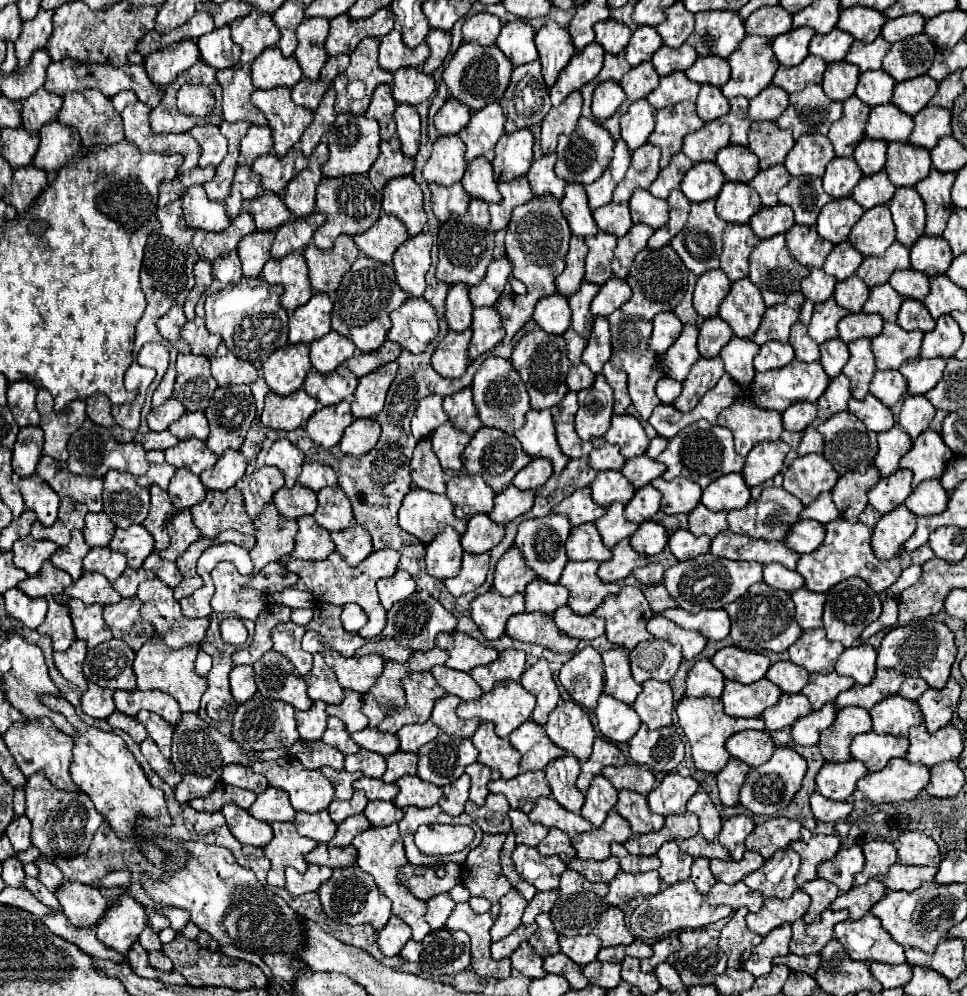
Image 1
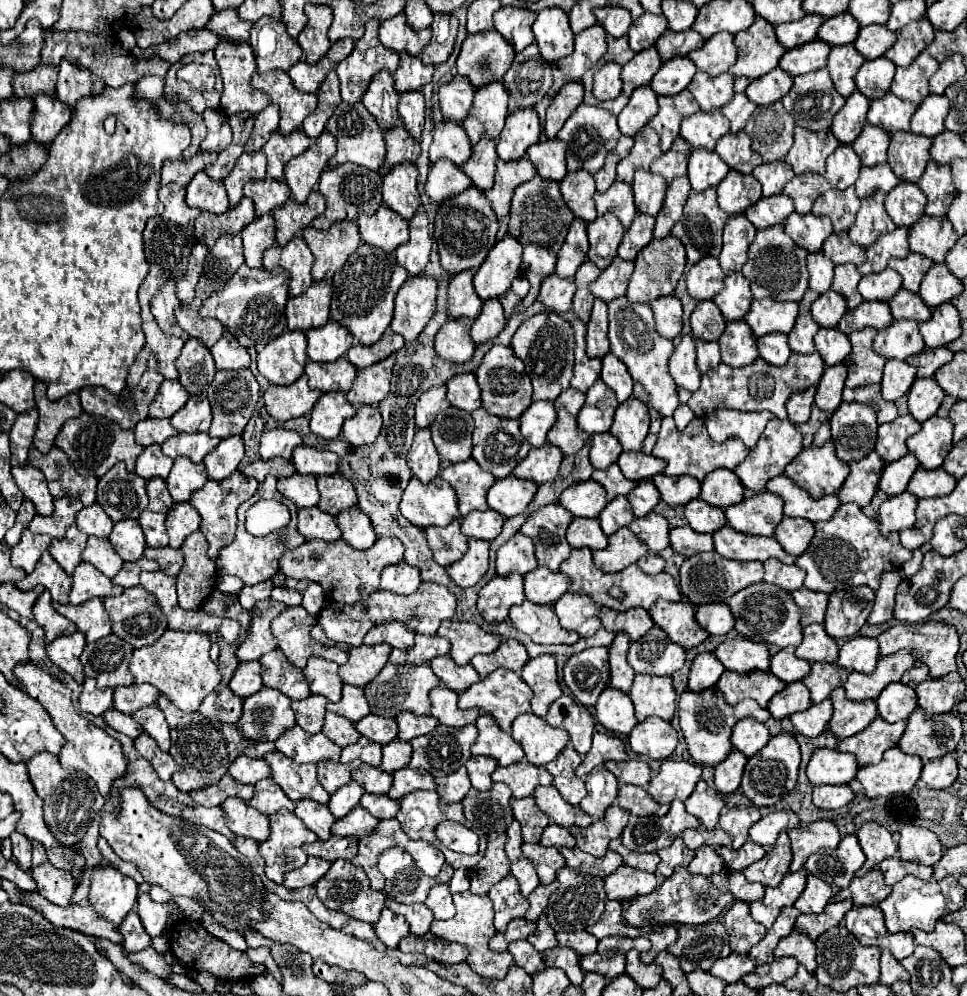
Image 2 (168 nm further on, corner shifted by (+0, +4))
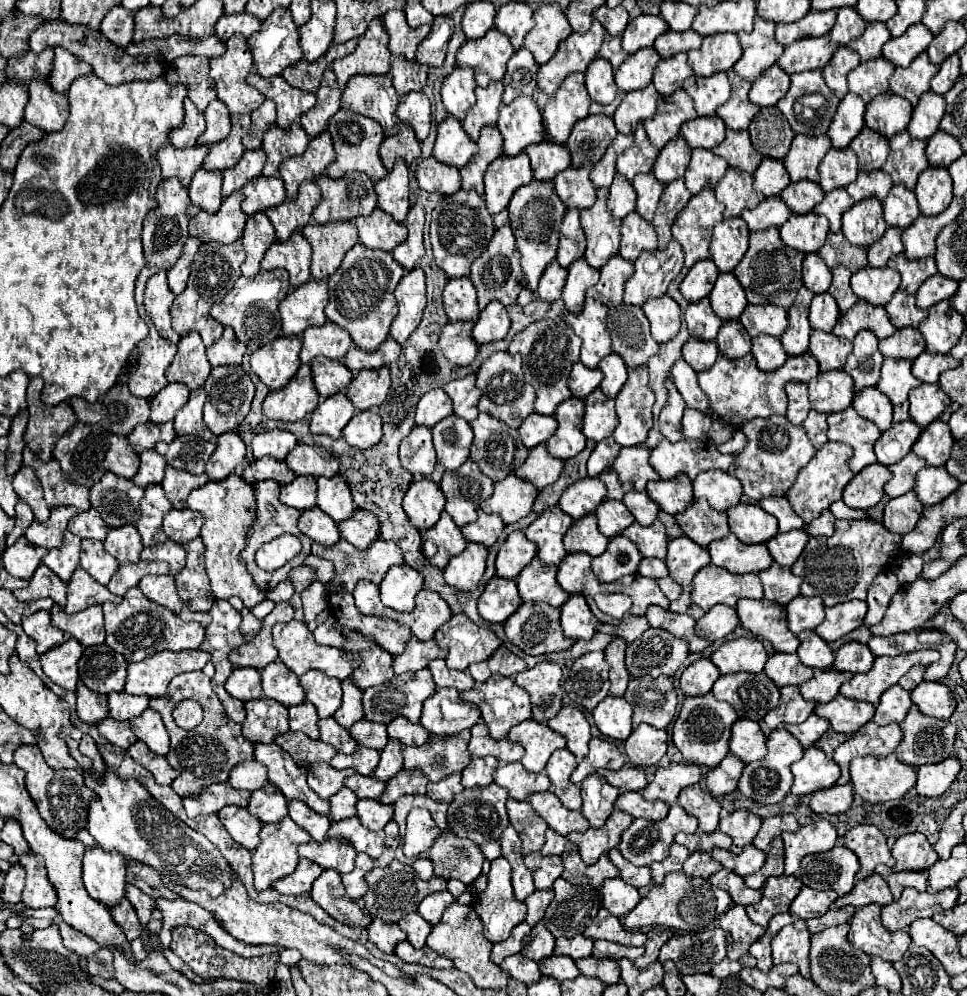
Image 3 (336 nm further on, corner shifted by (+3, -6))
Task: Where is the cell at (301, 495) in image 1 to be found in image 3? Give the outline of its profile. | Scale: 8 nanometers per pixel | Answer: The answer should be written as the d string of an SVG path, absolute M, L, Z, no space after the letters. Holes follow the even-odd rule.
M295 477L293 483L281 487L279 499L289 507L305 511L315 507L315 499L317 499L315 491L317 491L317 481L313 477Z

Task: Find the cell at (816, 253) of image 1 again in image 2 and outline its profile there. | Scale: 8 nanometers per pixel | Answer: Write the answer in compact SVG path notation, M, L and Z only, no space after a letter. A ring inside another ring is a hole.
M794 213L786 221L784 227L786 227L786 233L794 239L794 243L808 249L810 253L820 251L824 239L832 233L830 219L826 215L818 217L818 215L812 215L812 213L806 213L806 215Z

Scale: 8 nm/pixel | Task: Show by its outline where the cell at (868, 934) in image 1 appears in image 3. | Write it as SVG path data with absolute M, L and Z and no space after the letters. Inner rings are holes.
M867 905L851 919L849 941L867 955L877 955L889 963L899 961L911 945L907 931L887 931L881 925L881 907Z

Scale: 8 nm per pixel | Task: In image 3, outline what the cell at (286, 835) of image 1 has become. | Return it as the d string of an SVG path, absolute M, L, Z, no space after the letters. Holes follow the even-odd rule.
M285 817L279 823L263 825L261 843L253 851L253 873L255 889L265 891L277 879L291 875L299 863L297 847L299 843L309 843L311 837L305 833L291 817Z

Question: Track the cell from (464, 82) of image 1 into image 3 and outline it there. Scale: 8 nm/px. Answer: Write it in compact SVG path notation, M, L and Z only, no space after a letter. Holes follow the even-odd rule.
M491 29L485 37L465 41L461 45L457 51L457 65L471 67L475 71L477 85L487 87L505 77L505 65L513 53L509 39L497 29Z

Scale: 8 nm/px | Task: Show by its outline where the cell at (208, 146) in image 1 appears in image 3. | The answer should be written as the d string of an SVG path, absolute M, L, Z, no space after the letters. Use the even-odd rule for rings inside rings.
M211 101L209 107L205 109L205 121L207 129L201 133L197 139L197 145L213 145L217 141L223 141L229 131L231 131L231 121L229 121L229 111L221 101Z

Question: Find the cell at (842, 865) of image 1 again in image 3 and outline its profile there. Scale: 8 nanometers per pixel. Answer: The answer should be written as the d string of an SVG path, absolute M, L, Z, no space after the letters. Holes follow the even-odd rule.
M835 845L831 851L803 857L801 867L795 871L795 877L811 889L833 889L839 895L845 895L855 887L857 871L857 855L845 845Z

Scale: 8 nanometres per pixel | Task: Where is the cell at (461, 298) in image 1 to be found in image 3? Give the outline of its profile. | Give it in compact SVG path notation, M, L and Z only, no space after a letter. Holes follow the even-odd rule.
M469 277L461 279L449 279L445 291L443 291L443 307L449 317L449 321L477 321L479 309L477 309L477 297L475 289L469 281Z

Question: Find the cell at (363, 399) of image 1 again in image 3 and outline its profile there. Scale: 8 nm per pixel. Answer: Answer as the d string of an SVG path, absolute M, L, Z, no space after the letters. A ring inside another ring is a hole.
M381 367L373 371L361 371L357 377L353 377L345 395L355 405L357 411L367 411L377 409L385 401L385 397L389 395L389 387L391 387L389 369Z

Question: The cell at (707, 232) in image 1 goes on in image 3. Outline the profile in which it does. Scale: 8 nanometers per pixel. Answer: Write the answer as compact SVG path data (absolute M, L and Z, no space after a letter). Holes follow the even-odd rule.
M703 189L689 199L673 223L673 239L683 247L685 267L691 267L701 259L711 259L711 233L721 219L723 205L717 203L713 189Z

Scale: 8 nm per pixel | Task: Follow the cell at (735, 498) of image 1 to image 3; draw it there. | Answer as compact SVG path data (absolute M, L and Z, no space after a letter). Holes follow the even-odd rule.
M705 471L693 481L695 499L707 499L717 511L727 511L741 501L741 481L725 471Z

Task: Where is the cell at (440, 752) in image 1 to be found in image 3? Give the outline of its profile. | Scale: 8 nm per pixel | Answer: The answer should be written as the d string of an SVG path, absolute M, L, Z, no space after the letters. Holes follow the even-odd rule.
M461 731L451 737L431 737L425 745L419 747L403 747L405 769L419 767L431 783L437 783L451 773L463 771L471 757L467 753L469 731Z

